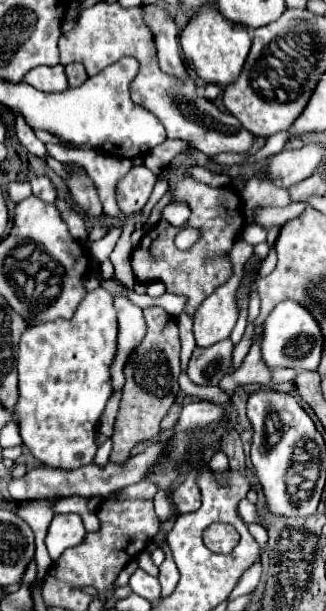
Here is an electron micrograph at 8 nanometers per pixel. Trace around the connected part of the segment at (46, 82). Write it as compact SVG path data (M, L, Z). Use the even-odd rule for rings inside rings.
M64 65L36 67L36 69L32 69L26 75L24 81L30 83L32 87L36 87L36 89L48 91L48 93L66 91L66 87L68 87L68 79L66 79L66 73L64 73Z

